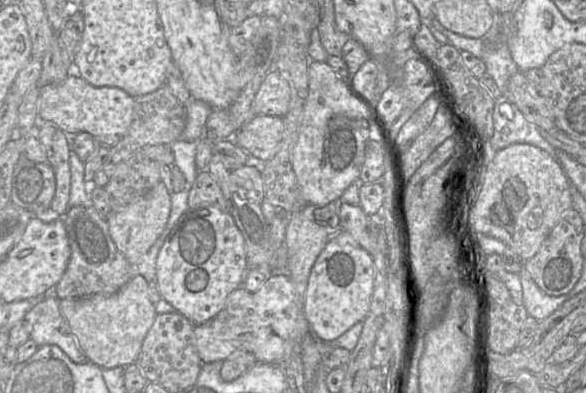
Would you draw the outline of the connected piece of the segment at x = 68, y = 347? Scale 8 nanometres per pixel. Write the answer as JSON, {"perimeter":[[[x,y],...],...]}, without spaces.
{"perimeter":[[[50,293],[26,313],[23,319],[30,321],[33,325],[30,339],[39,347],[58,346],[75,363],[87,362],[86,356],[79,348],[61,312],[59,300],[53,293]]]}

